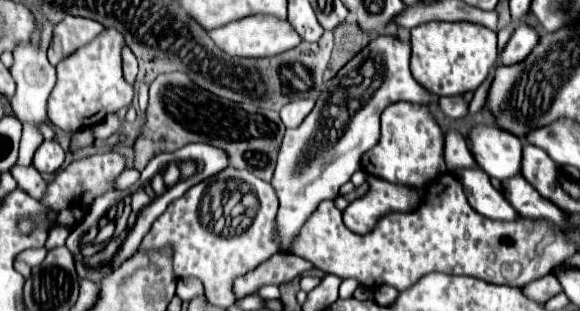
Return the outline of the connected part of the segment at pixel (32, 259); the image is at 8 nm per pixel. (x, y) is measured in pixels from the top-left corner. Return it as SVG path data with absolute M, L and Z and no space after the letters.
M29 249L29 251L21 251L21 253L17 255L17 259L23 261L23 263L27 263L29 267L37 267L37 265L41 265L41 261L45 259L45 255L47 255L45 249Z

